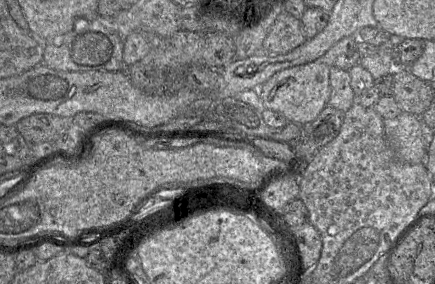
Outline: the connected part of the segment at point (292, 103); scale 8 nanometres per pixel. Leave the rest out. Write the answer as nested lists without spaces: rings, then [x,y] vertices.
[[[321,61],[286,68],[275,73],[259,88],[265,109],[282,114],[289,123],[304,125],[314,121],[327,106],[330,94],[330,67]]]

